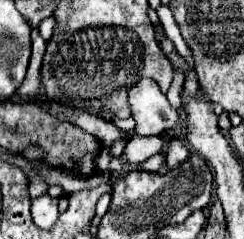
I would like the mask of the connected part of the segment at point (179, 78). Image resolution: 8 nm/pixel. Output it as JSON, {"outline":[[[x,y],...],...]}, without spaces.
{"outline":[[[173,69],[173,81],[166,97],[170,105],[178,111],[181,111],[183,109],[182,99],[180,96],[183,83],[183,74],[180,71]]]}

